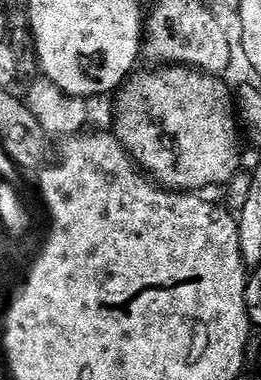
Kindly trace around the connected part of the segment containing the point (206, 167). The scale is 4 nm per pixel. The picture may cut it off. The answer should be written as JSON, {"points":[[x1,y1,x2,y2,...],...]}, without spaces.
{"points":[[160,66,155,70,156,72,140,72,141,70,133,71,132,75,124,81,122,87,115,93,115,123,114,123,114,134,120,140,121,144,127,148,129,154,133,158,140,158,140,155,144,152,144,144,146,144,145,137,140,135,140,116,149,116,152,120,159,118,159,120,166,126,166,137,173,140,176,143,176,152,174,151,174,159,178,166,178,175,176,180,168,180,166,182,167,187,172,190,179,190,182,192,195,193,197,190,204,190,200,188,212,188,215,184,224,184,236,171,240,168,240,136,242,140,242,128,238,123,238,108,234,103,234,92,231,92,226,85,223,84,221,77,216,74,209,74,206,72,199,71,194,68,187,66]]}

